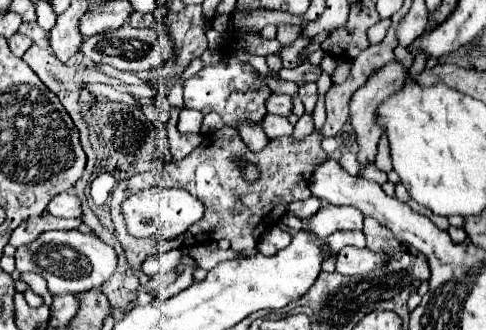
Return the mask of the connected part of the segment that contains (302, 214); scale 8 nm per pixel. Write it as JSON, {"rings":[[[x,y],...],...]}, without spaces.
{"rings":[[[310,196],[310,198],[306,198],[306,200],[302,200],[302,202],[296,202],[294,206],[290,206],[290,212],[292,212],[296,218],[304,220],[304,222],[306,222],[310,216],[314,216],[318,210],[320,210],[320,200],[314,198],[314,196]]]}

